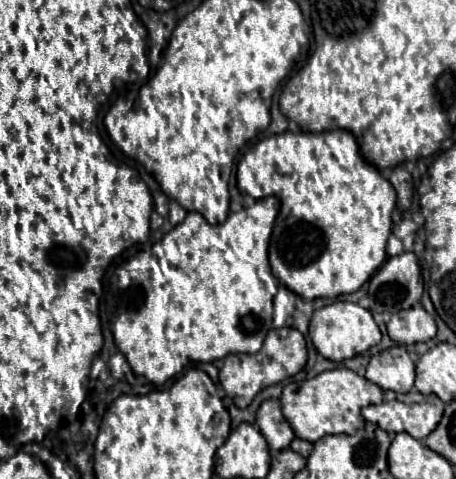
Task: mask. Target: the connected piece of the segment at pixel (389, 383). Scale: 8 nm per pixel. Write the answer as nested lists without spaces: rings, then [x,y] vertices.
[[[395,345],[371,357],[365,377],[383,391],[391,389],[395,393],[407,393],[413,389],[415,363],[403,347]]]

